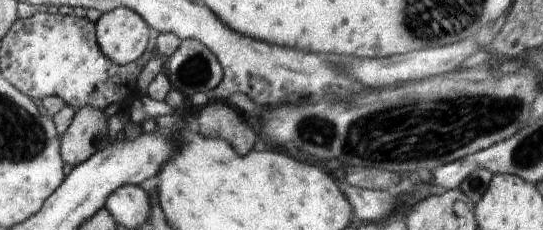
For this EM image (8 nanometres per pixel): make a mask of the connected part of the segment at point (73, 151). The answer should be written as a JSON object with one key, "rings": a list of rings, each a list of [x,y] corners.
{"rings":[[[95,107],[78,108],[71,125],[60,137],[60,155],[73,167],[87,161],[109,142],[109,116]]]}

